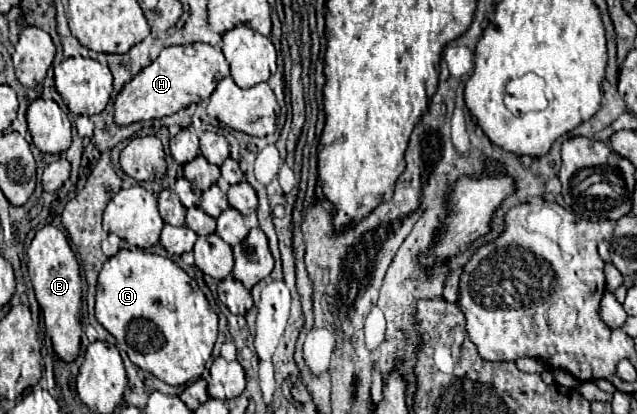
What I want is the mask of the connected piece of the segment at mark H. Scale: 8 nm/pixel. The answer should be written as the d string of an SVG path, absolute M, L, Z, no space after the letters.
M203 42L187 46L167 46L161 54L131 78L113 100L113 120L119 126L129 126L141 120L171 116L189 104L207 100L217 82L229 74L229 64L217 46Z

